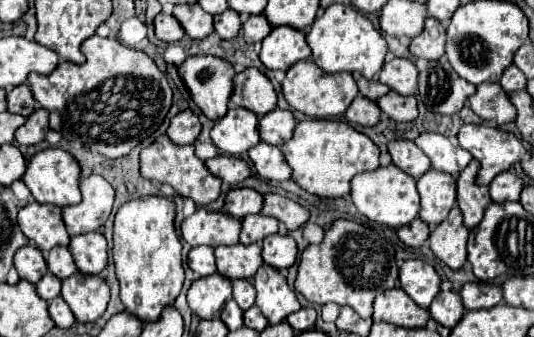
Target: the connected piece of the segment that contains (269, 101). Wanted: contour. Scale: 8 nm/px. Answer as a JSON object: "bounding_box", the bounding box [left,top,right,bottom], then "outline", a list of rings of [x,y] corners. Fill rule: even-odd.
{"bounding_box":[231,69,277,115],"outline":[[[245,69],[245,85],[241,87],[239,95],[233,91],[231,101],[233,105],[251,109],[257,115],[265,115],[277,107],[277,95],[271,81],[259,69]]]}

